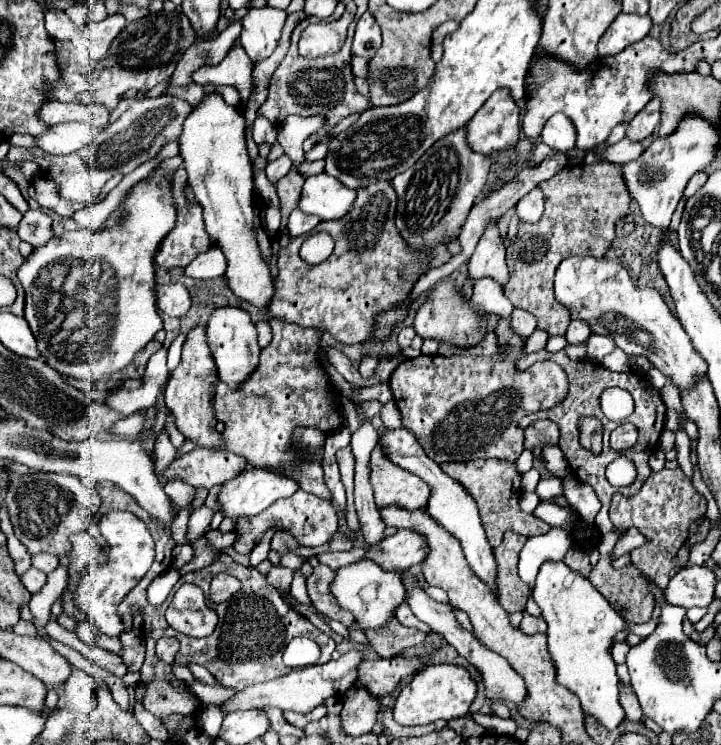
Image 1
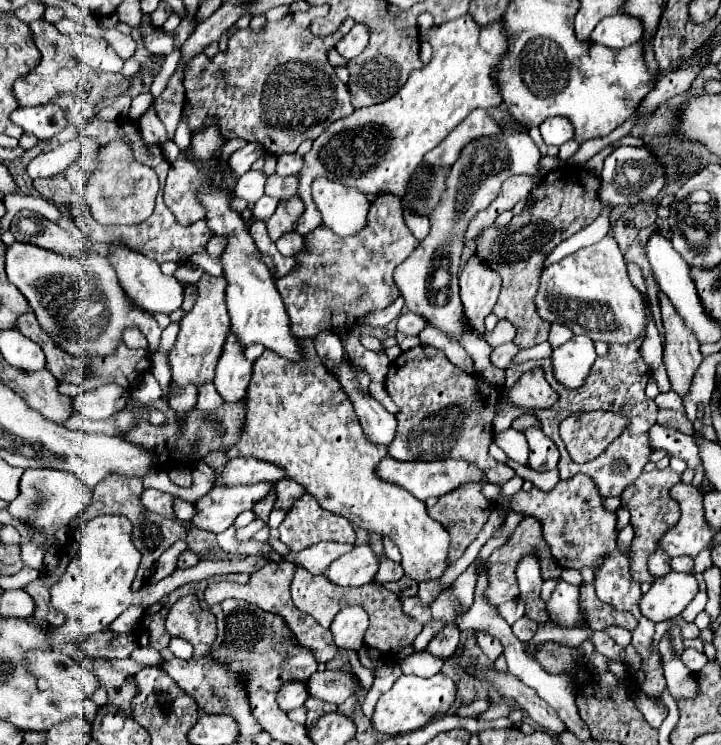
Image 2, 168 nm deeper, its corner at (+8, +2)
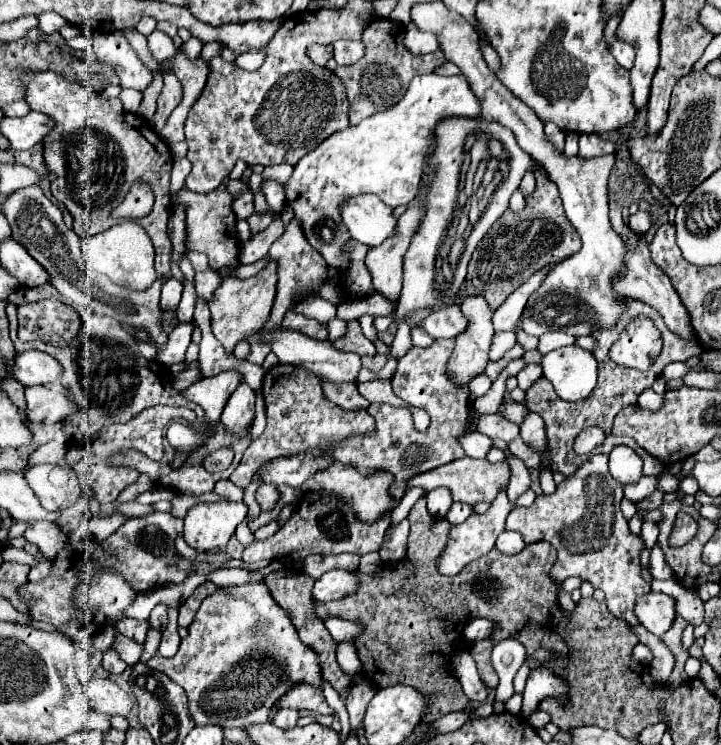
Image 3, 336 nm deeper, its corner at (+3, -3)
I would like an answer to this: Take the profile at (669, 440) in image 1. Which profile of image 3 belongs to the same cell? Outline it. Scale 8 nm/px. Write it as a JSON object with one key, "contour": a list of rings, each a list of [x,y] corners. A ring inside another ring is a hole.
{"contour":[[[643,476],[635,484],[627,484],[623,487],[624,497],[632,502],[642,501],[657,489],[656,476]]]}

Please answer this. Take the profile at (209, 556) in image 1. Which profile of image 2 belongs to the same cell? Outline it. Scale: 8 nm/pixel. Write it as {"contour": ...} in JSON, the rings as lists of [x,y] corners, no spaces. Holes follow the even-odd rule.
{"contour":[[[148,489],[144,491],[142,495],[142,503],[146,509],[154,511],[154,513],[160,513],[160,515],[170,515],[174,517],[174,511],[172,511],[172,495],[168,493],[162,493],[162,491],[156,491],[156,489]]]}

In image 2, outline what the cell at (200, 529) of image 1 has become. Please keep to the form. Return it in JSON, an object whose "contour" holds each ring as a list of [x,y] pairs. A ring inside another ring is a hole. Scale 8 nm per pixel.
{"contour":[[[174,499],[172,507],[174,507],[174,513],[176,513],[176,517],[178,517],[180,521],[190,521],[192,515],[196,513],[194,505],[188,503],[188,501],[184,501],[184,499]]]}

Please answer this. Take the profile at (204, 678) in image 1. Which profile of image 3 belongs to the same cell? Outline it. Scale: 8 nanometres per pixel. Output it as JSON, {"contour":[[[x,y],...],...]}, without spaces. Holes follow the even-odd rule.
{"contour":[[[168,609],[168,624],[163,632],[163,638],[161,638],[161,646],[159,646],[159,656],[165,656],[165,658],[171,658],[175,656],[177,648],[179,648],[179,633],[177,630],[177,618],[178,610]]]}

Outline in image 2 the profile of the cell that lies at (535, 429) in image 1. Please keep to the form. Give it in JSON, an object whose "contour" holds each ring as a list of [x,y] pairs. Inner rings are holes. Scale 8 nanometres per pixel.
{"contour":[[[524,413],[524,415],[520,415],[520,417],[516,417],[516,419],[512,421],[512,427],[514,427],[516,431],[524,431],[524,429],[528,429],[528,427],[540,427],[540,421],[538,421],[536,415],[532,415],[532,413]]]}

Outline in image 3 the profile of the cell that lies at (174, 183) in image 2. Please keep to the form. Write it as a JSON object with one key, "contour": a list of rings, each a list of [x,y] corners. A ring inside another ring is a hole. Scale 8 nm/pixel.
{"contour":[[[221,184],[213,192],[193,192],[189,188],[181,188],[173,196],[173,206],[185,206],[187,216],[187,250],[203,252],[209,258],[211,268],[223,268],[223,266],[239,266],[239,240],[235,232],[235,214],[231,210],[233,196],[227,192],[227,186]]]}

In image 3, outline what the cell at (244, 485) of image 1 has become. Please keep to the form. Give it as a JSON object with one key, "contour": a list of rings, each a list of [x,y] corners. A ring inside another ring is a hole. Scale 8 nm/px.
{"contour":[[[221,500],[213,504],[197,504],[185,516],[183,538],[189,546],[201,552],[223,548],[235,534],[235,528],[245,520],[245,516],[245,502]]]}

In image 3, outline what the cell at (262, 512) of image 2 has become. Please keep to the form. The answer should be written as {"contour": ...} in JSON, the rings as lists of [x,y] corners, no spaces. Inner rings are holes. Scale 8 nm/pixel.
{"contour":[[[274,484],[261,485],[256,491],[255,499],[262,511],[271,510],[279,500],[276,486]]]}

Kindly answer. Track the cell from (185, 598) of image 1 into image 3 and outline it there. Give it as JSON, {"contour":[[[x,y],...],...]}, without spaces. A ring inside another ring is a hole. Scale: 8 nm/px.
{"contour":[[[263,582],[229,586],[217,594],[225,592],[229,596],[223,602],[219,602],[215,594],[207,596],[201,602],[201,608],[187,628],[189,634],[181,640],[181,646],[173,658],[162,659],[157,655],[147,665],[167,674],[173,678],[173,682],[183,686],[189,698],[189,714],[197,726],[217,724],[223,728],[249,728],[253,724],[267,722],[269,708],[277,702],[277,696],[281,696],[281,692],[289,692],[299,682],[321,686],[321,670],[317,664],[317,654],[299,640],[289,616],[279,608],[277,602],[273,602]]]}

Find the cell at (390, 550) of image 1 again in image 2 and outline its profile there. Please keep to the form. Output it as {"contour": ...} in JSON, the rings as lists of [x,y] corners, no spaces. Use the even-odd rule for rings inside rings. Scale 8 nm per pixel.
{"contour":[[[364,543],[356,545],[350,553],[338,557],[324,571],[324,577],[328,577],[328,581],[332,583],[338,583],[340,587],[360,587],[370,583],[376,571],[378,571],[378,557]]]}

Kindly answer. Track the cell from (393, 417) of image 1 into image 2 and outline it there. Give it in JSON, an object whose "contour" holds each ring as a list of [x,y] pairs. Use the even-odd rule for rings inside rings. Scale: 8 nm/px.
{"contour":[[[370,383],[370,387],[368,387],[368,391],[370,391],[370,395],[374,397],[374,399],[378,399],[390,413],[394,413],[396,415],[396,405],[392,403],[392,399],[390,399],[390,395],[386,393],[386,387],[384,387],[384,383]]]}

